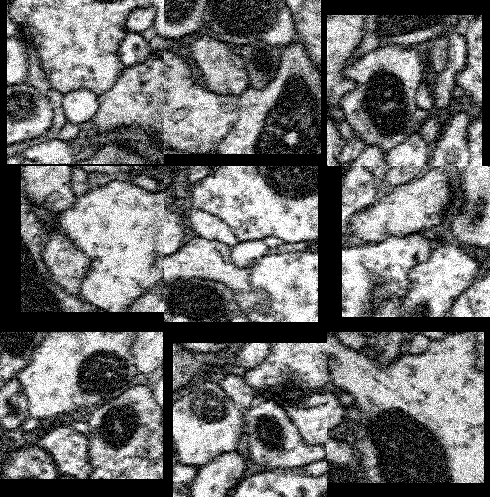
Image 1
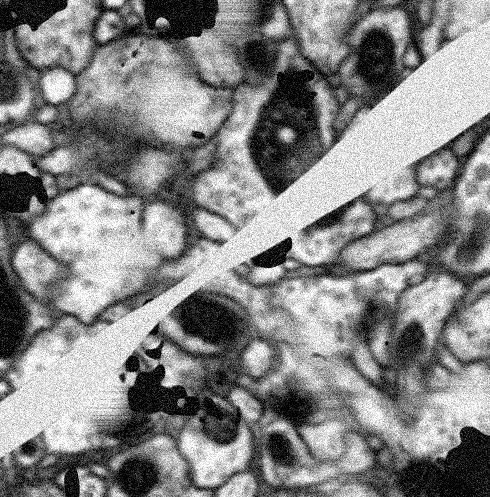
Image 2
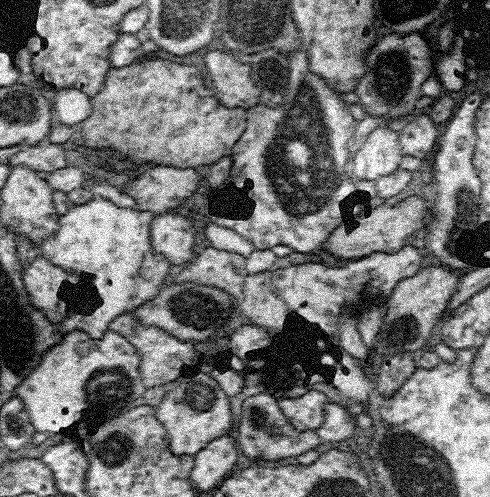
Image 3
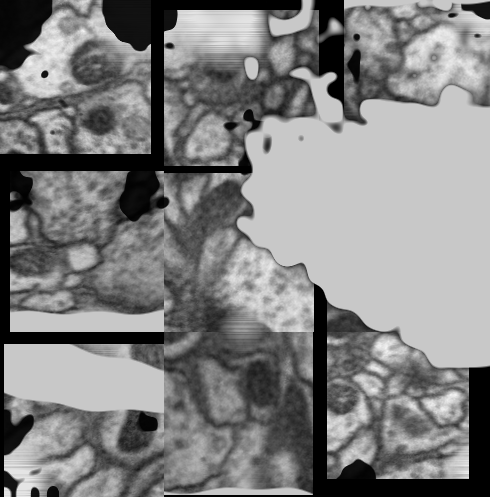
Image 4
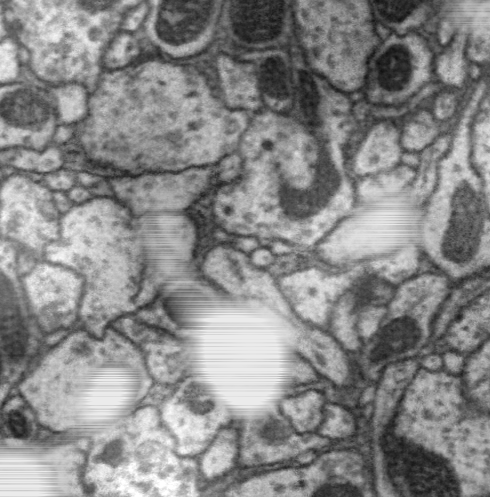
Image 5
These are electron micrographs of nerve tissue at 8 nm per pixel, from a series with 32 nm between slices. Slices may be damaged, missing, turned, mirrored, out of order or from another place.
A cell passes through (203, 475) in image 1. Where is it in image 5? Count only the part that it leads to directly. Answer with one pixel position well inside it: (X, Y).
(219, 459)

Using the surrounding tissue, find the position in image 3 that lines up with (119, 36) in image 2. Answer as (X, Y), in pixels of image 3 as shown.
(136, 61)

